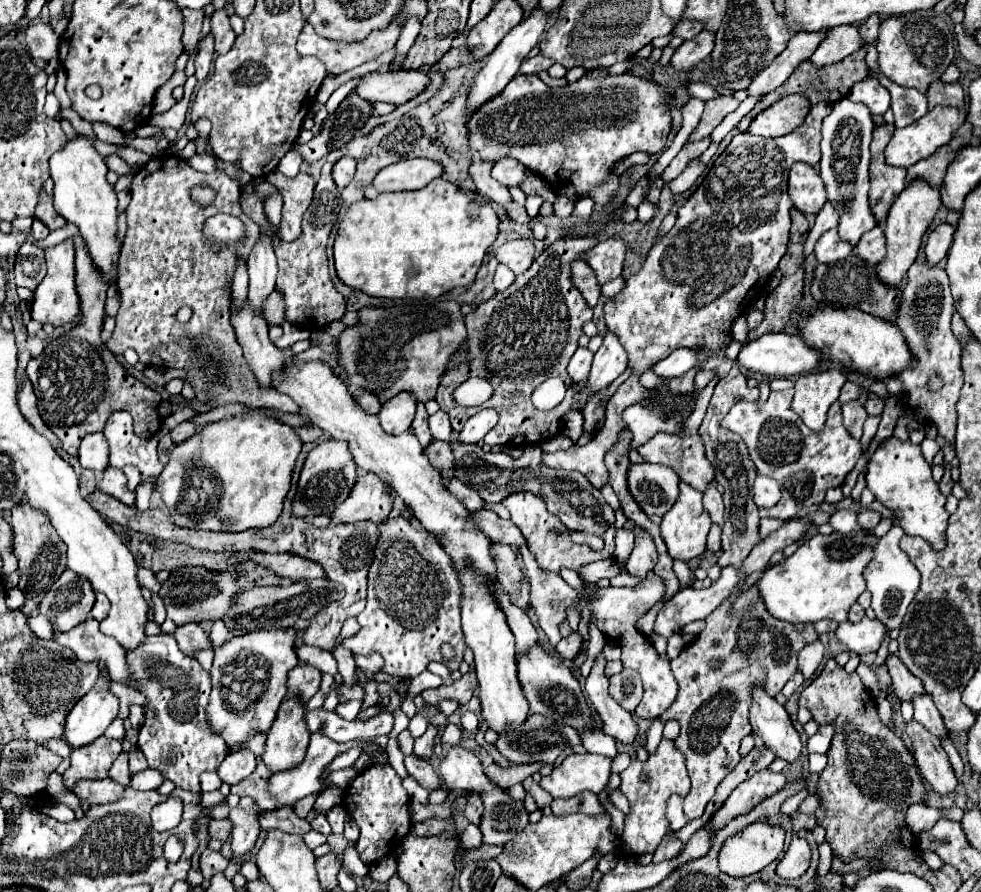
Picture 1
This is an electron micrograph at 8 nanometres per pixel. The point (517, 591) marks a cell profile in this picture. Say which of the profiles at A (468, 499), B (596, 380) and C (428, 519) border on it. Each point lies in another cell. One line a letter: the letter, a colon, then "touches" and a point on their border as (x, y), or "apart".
A: apart
B: apart
C: touches (500, 583)

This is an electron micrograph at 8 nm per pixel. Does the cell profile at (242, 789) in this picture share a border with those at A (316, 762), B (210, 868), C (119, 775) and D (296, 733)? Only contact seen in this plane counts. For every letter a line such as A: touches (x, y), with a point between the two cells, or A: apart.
A: touches (270, 792)
B: apart
C: apart
D: touches (267, 766)

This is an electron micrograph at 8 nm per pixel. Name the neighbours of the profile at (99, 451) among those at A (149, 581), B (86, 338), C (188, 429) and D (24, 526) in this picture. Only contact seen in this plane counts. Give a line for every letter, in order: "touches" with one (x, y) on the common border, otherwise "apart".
A: apart
B: touches (83, 438)
C: apart
D: apart

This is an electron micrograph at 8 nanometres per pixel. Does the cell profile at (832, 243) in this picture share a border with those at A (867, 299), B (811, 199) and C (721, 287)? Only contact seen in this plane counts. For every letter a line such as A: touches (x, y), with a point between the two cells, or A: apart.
A: touches (836, 261)
B: apart
C: apart

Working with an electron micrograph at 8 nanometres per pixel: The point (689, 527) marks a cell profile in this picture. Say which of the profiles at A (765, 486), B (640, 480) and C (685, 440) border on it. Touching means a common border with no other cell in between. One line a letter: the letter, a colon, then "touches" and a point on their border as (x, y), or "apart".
A: apart
B: touches (676, 500)
C: touches (692, 486)

